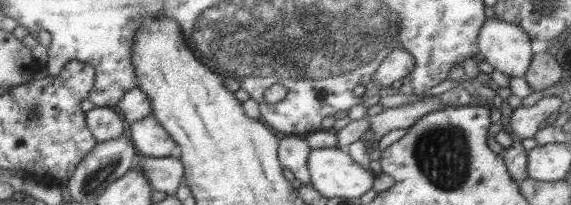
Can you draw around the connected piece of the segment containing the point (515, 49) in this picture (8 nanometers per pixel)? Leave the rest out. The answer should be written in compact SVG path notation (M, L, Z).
M487 18L476 37L479 55L507 77L524 77L533 57L530 41L521 27L496 18Z

